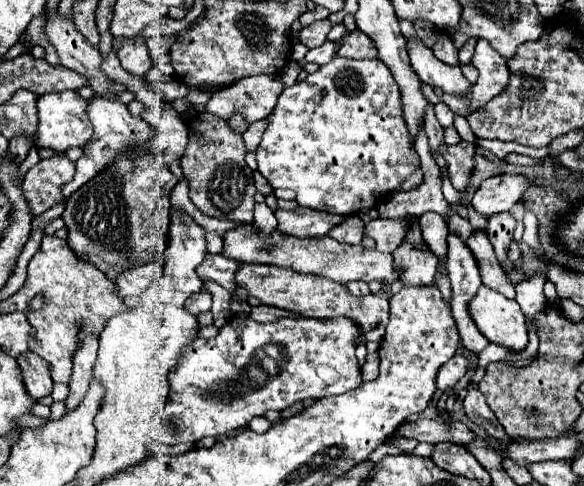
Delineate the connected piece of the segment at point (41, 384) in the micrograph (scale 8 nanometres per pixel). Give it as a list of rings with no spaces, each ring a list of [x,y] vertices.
[[[26,352],[18,356],[18,364],[22,366],[22,382],[28,396],[36,402],[52,392],[52,378],[48,376],[48,364],[34,352]]]

